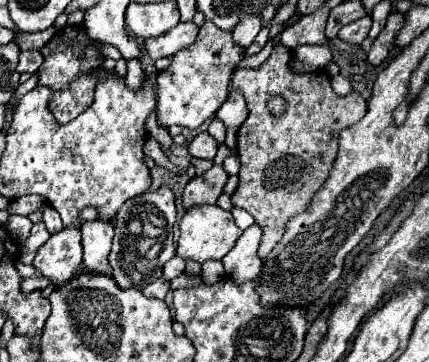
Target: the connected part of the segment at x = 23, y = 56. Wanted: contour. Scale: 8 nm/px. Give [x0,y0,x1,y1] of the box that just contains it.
[17,50,43,74]

